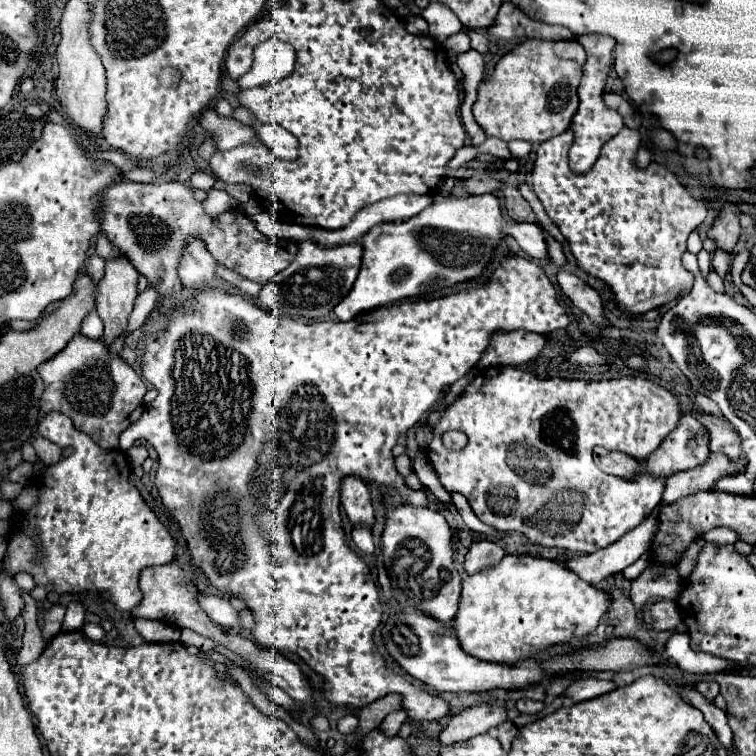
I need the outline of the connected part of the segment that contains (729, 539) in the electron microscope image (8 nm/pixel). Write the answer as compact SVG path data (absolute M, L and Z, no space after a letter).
M715 528L711 532L707 532L703 536L705 542L713 542L713 544L735 544L737 542L737 534L729 528Z

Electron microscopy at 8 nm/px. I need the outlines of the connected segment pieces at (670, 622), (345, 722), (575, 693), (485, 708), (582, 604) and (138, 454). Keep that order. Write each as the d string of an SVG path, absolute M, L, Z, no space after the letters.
M659 600L653 604L651 608L651 614L653 614L653 628L655 630L671 630L675 628L679 622L681 622L681 616L679 616L679 608L673 600Z
M347 714L347 716L343 716L343 718L337 722L337 728L339 728L341 734L349 734L349 732L353 732L353 730L357 728L357 716L355 716L355 714Z
M597 676L579 678L565 690L565 698L571 702L583 702L583 700L591 700L601 694L607 694L613 688L615 688L615 684L605 678L597 678Z
M479 704L465 708L463 712L449 718L447 726L439 734L439 742L445 746L469 740L477 734L487 732L493 726L499 726L505 720L505 716L507 710L499 704Z
M525 553L507 554L499 566L463 580L453 628L469 656L509 664L573 638L583 640L595 632L607 608L611 608L611 594L583 582L563 564Z
M131 446L131 448L127 450L127 456L129 456L129 460L131 460L131 466L137 468L137 466L141 466L143 460L147 458L147 450L145 450L145 446Z

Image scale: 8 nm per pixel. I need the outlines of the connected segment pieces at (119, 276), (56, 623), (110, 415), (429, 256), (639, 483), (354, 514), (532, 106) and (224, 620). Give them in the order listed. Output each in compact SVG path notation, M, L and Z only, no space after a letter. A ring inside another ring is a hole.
M125 256L105 264L105 276L97 286L97 314L105 324L103 342L107 346L127 332L129 314L139 296L137 278L137 270Z
M51 606L49 610L45 610L45 608L41 610L41 620L43 620L41 634L43 634L43 642L51 642L51 638L55 634L59 634L63 616L65 616L65 606Z
M77 334L67 344L67 348L63 348L63 352L59 352L57 356L39 366L39 376L45 382L45 392L41 396L41 410L43 412L57 410L67 414L73 420L75 428L89 434L95 440L95 444L99 444L103 450L117 450L121 432L129 428L133 422L137 422L145 410L143 402L143 396L147 392L145 382L125 360L121 360L119 356L111 356L101 340L89 340Z
M437 194L431 208L425 208L421 214L403 222L381 222L359 238L359 242L363 244L361 270L351 292L335 306L335 314L339 320L345 322L355 318L361 312L369 312L369 310L393 304L397 300L433 294L457 282L477 278L487 266L491 258L491 250L497 246L503 234L509 234L509 226L501 218L501 206L497 196L477 194L477 196L465 196L465 198L451 198L451 196Z
M517 366L487 368L481 372L445 412L435 428L435 438L427 446L427 458L447 492L461 492L475 516L501 532L521 532L533 544L547 548L567 548L575 554L593 554L607 548L635 526L659 504L667 478L639 472L635 478L619 478L601 472L593 464L593 446L619 450L627 456L645 460L659 442L679 424L683 412L679 398L659 384L641 376L585 380L537 378ZM461 430L469 442L463 450L447 450L441 434Z
M347 476L343 480L341 488L341 504L347 512L347 518L351 520L353 526L373 526L373 506L371 506L371 496L367 486L355 478Z
M525 40L497 62L491 80L479 88L477 100L473 104L477 124L485 130L487 136L495 136L503 142L527 140L533 144L545 142L565 132L579 106L577 86L583 64L585 50L575 40ZM555 48L561 52L553 52Z
M197 594L199 598L199 604L201 608L209 614L209 618L225 628L225 630L231 630L231 628L241 628L241 622L239 622L239 610L235 610L227 598L221 598L221 596L209 596L209 594Z

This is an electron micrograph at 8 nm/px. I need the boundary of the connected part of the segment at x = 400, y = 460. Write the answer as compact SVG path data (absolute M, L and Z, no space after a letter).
M401 454L395 458L395 466L397 466L397 472L403 477L407 477L411 470L413 472L413 466L411 466L411 458L407 454Z

